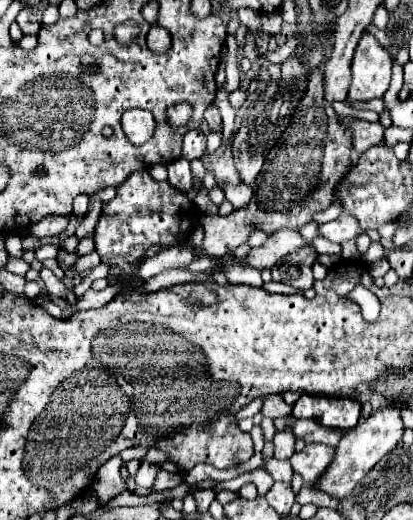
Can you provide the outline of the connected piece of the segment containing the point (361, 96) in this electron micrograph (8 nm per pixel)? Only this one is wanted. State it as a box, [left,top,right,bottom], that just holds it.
[345,34,391,104]

